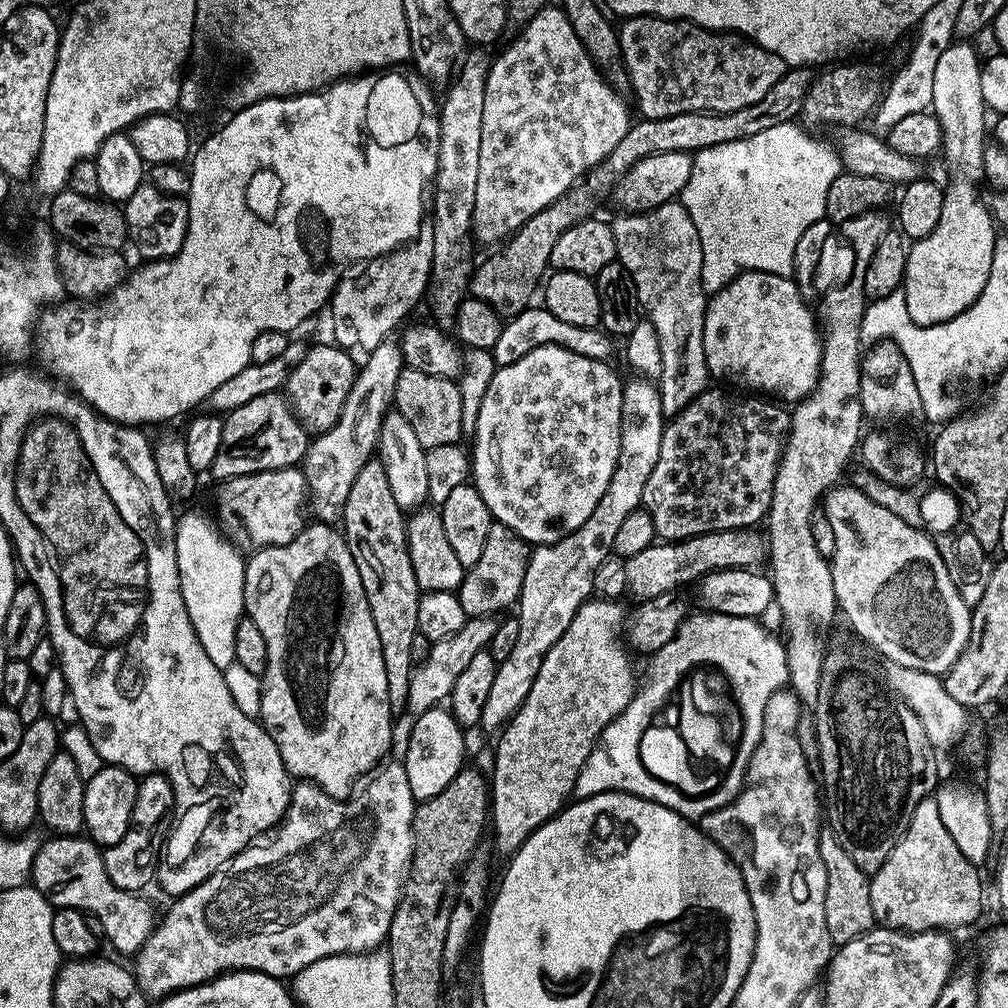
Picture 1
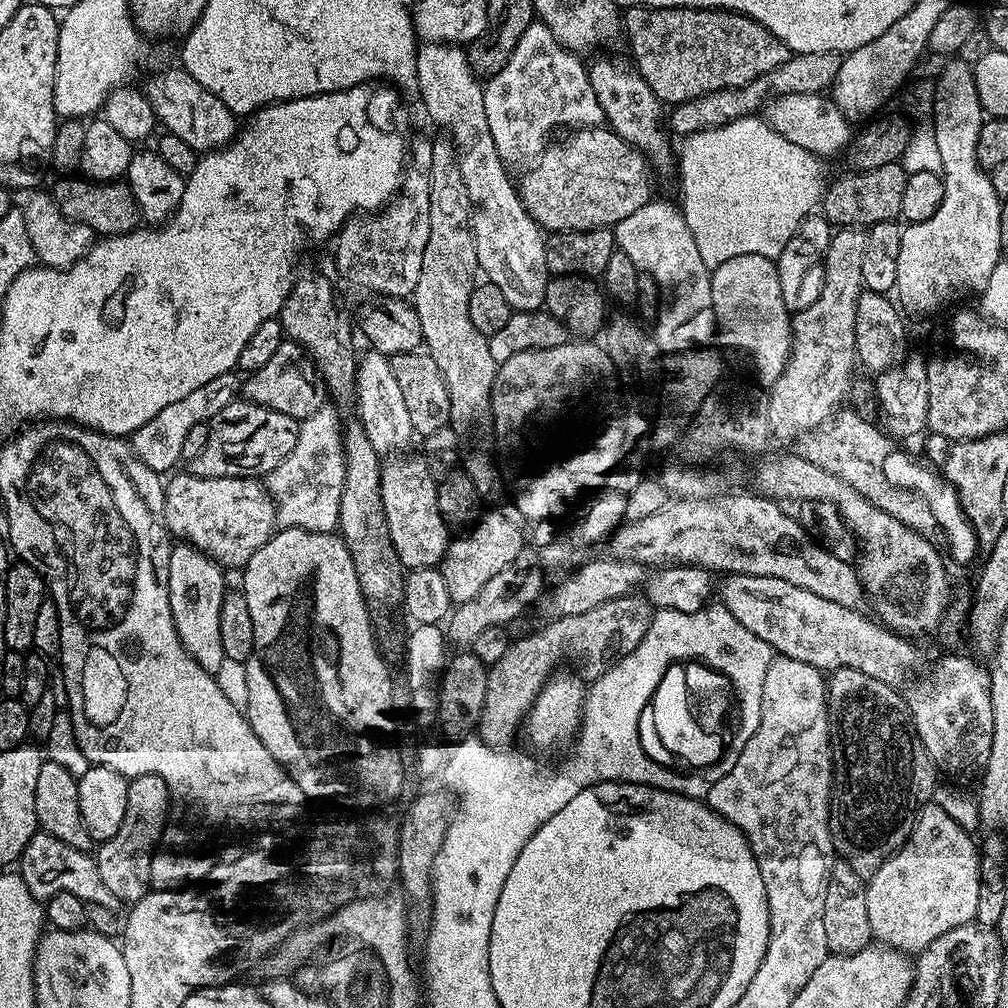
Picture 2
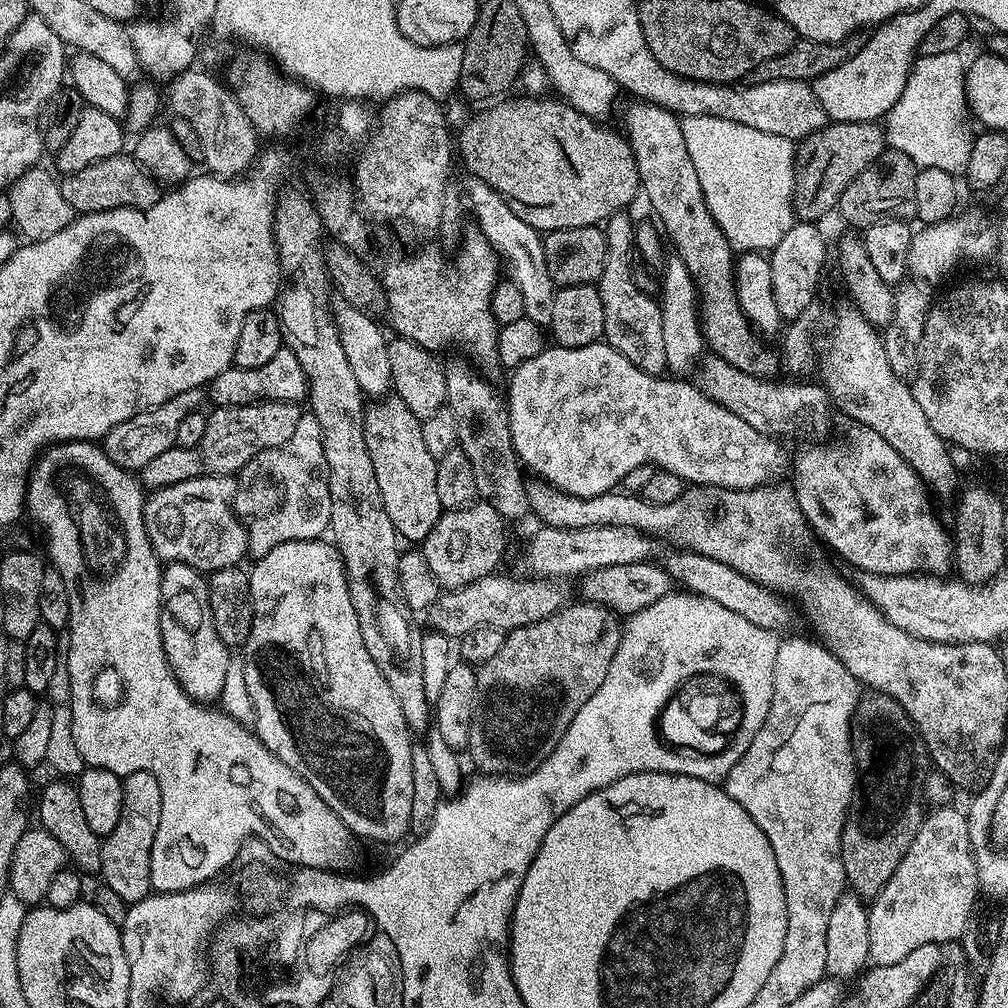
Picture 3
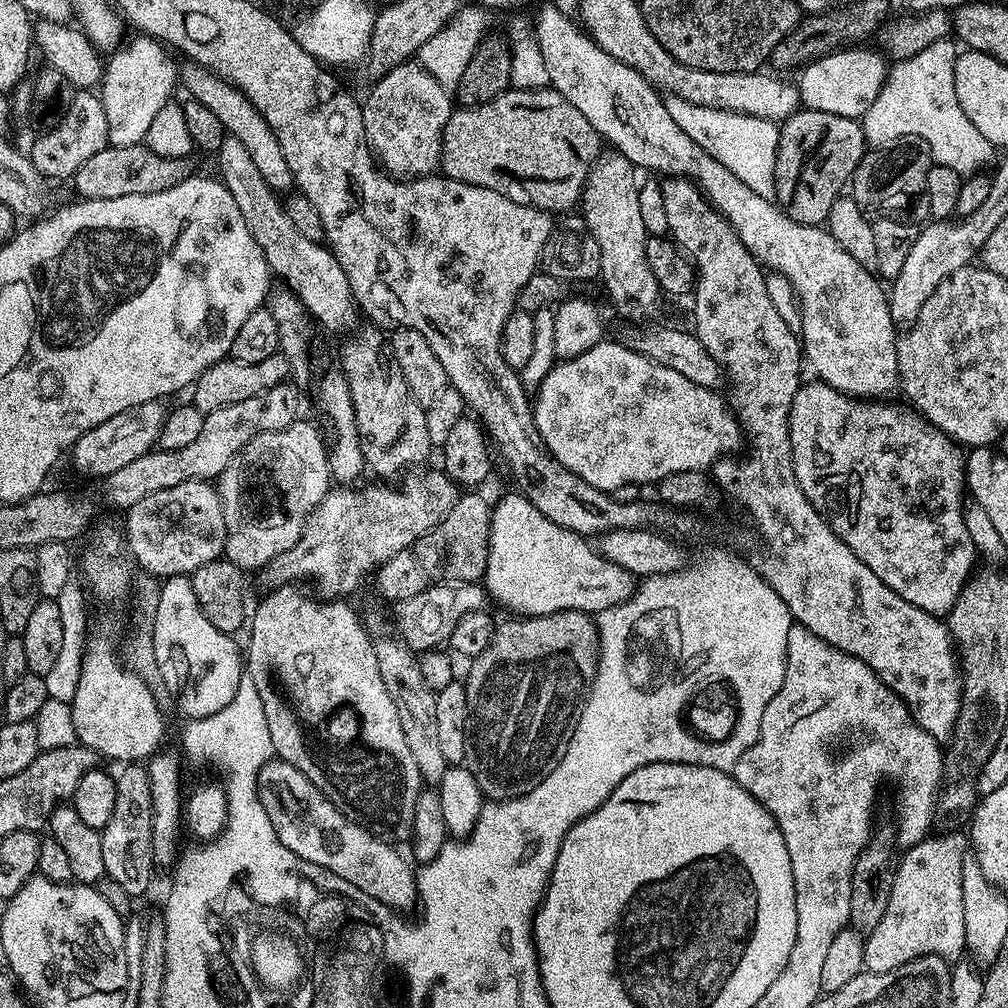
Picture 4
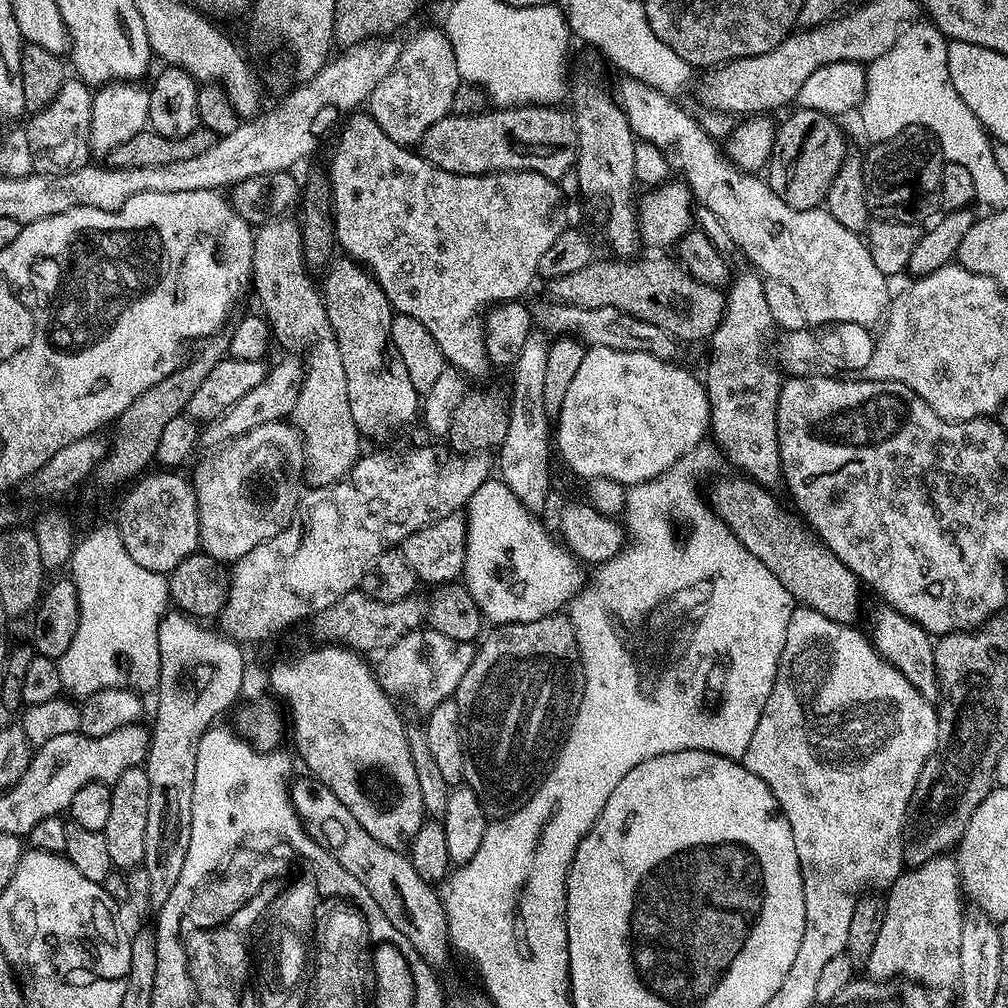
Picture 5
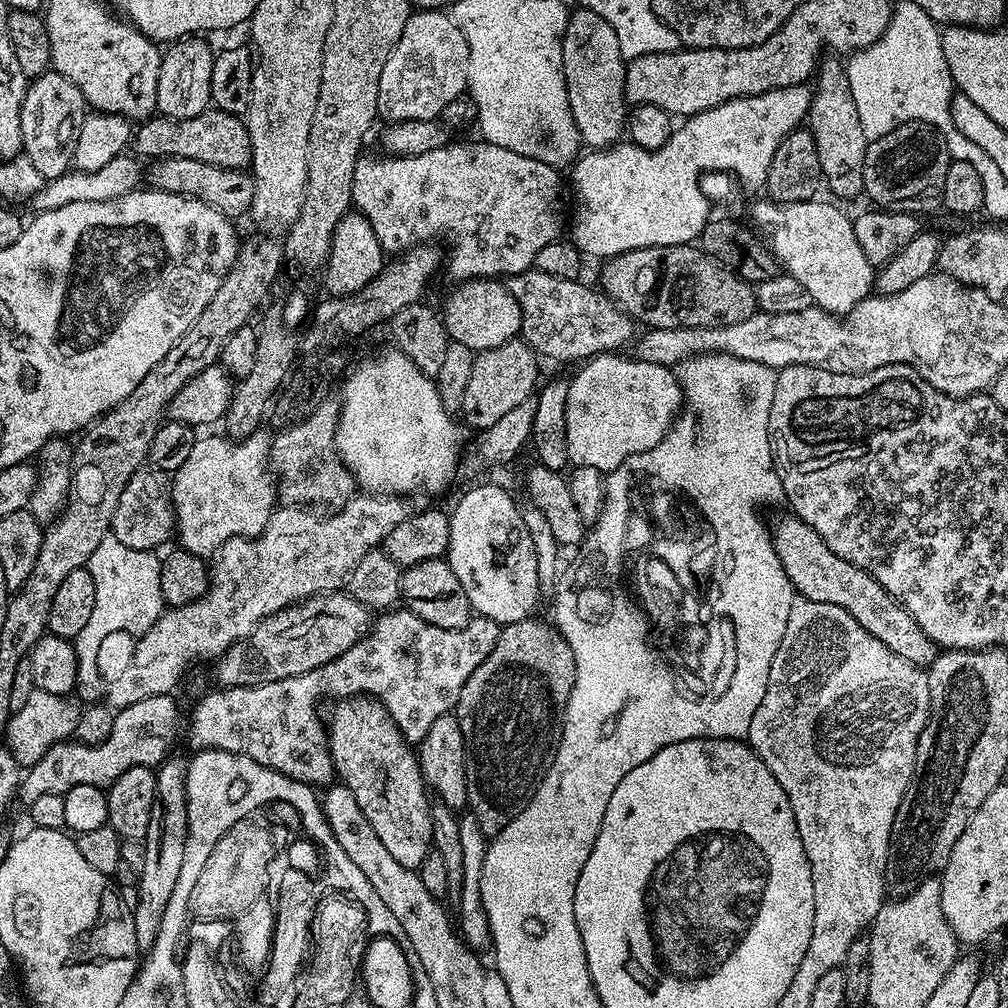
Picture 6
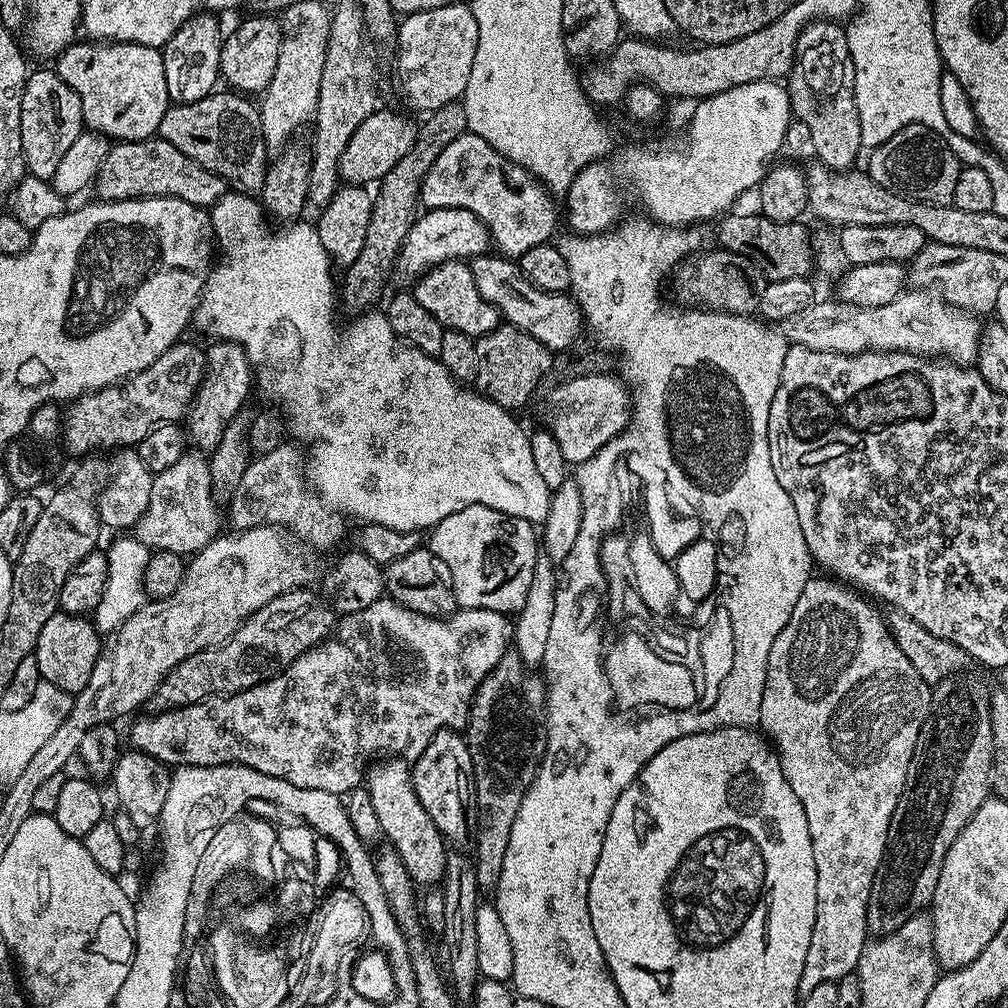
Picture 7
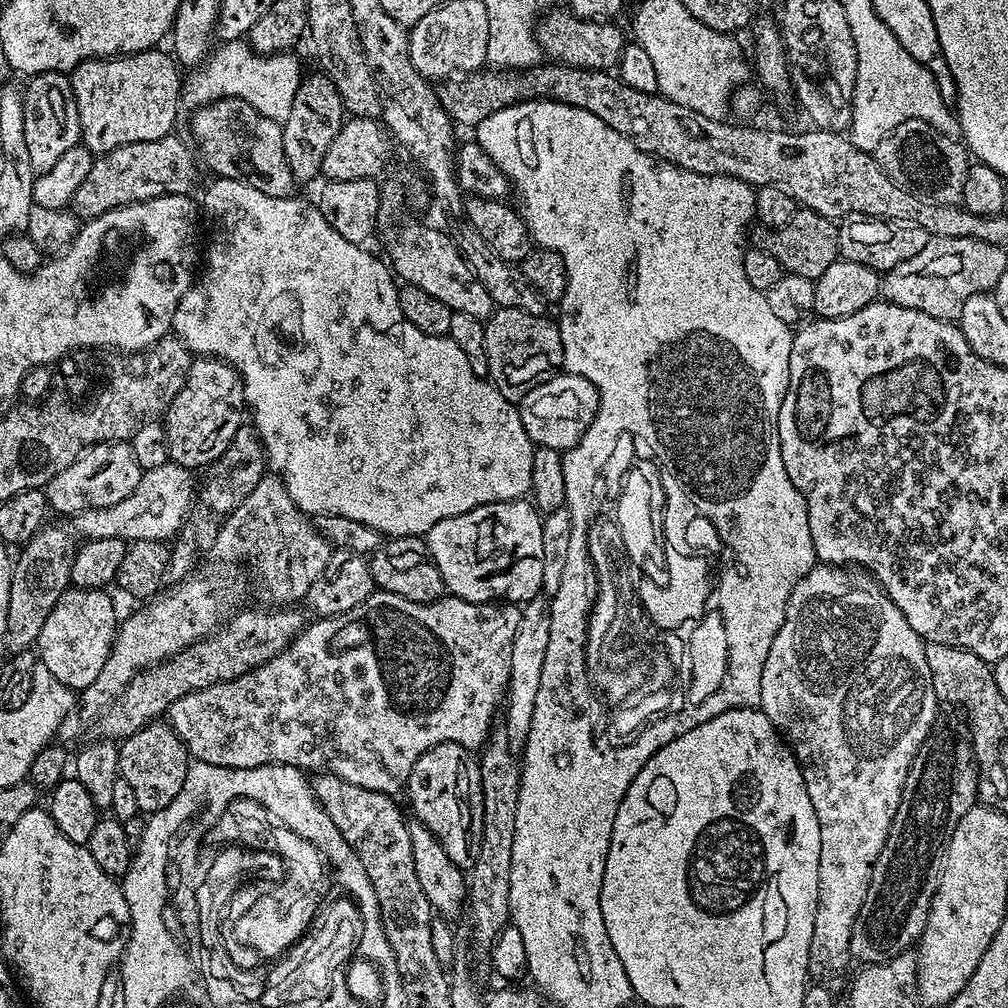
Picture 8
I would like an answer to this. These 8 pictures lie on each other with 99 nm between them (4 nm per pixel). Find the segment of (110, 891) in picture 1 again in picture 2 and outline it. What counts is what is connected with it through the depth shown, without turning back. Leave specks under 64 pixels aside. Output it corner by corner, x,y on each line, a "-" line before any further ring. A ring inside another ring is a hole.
38,830
26,842
24,853
18,861
18,871
22,882
30,886
30,894
41,902
46,902
54,894
74,894
74,898
82,898
87,905
101,904
104,907
112,908
114,901
110,890
106,890
102,883
102,877
98,874
95,855
74,850
74,846
66,846
58,838
54,838
48,832

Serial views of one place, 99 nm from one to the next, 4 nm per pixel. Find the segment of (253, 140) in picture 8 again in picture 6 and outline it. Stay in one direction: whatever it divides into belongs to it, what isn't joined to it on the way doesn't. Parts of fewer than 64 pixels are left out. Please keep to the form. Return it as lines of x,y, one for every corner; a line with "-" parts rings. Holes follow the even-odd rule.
215,106
185,120
167,120
162,115
153,115
135,129
131,147
137,157
149,156
149,161
152,162
165,156
181,156
219,168
241,170
247,169
252,163
252,139
248,133
247,123
241,117
231,116
229,112
222,112

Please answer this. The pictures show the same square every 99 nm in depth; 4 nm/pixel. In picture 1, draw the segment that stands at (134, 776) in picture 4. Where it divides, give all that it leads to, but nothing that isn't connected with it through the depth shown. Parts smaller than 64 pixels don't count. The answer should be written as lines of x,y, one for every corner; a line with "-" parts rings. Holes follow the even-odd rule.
149,772
137,783
132,824
126,834
122,834
122,842
103,849
106,872
116,886
127,892
143,893
144,887
155,881
156,865
160,862
160,853
170,831
169,825
164,825
164,819
173,815
175,806
172,783
163,772

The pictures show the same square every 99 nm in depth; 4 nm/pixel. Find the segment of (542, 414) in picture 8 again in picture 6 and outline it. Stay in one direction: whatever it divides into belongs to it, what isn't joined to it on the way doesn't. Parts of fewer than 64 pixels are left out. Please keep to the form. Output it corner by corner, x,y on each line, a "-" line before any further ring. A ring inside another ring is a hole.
625,354
593,356
576,377
571,377
566,398
566,442
568,458
573,465
594,466
599,472
613,472
622,458
650,450
663,438
682,408
680,381
673,371
642,362

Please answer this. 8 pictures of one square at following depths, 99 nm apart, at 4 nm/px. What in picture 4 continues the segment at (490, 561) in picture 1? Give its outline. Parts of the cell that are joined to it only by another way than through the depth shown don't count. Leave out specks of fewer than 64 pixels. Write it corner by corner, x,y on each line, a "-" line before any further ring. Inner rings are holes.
480,490
465,491
454,502
439,524
417,538
414,551
418,566
426,570
429,581
470,582
483,581
488,557
488,523
492,520
492,504

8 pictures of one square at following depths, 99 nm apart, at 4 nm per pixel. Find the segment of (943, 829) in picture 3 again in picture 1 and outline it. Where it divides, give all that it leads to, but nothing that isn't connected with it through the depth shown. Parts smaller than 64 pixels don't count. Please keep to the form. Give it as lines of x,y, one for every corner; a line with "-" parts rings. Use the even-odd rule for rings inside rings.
935,795
922,798
894,850
890,850
890,858
868,881
876,924
906,932
931,932
974,923
984,908
984,888
976,872
977,865
962,858
962,850
946,831

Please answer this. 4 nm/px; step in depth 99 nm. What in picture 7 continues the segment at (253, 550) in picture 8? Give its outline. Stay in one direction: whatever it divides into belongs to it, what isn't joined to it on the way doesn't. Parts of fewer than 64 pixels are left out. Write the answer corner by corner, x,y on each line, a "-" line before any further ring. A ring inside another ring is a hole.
295,443
278,445
270,454
252,458
246,466
240,484
235,485
226,504
226,516
232,519
232,528
263,528
279,526
307,547
323,554
344,536
345,517
331,509
306,483
305,457

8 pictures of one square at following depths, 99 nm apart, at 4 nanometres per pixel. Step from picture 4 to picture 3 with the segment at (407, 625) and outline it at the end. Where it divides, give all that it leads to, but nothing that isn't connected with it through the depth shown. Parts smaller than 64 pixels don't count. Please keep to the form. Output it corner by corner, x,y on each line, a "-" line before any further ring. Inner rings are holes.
493,574
478,578
478,582
470,582
461,588
441,591
437,600
426,613
431,631
440,632
449,638
465,636
477,626
494,626
506,634
530,626
534,622
542,622
542,618
550,618
559,608
569,603
570,596
556,578
527,578
528,580
511,580
508,576

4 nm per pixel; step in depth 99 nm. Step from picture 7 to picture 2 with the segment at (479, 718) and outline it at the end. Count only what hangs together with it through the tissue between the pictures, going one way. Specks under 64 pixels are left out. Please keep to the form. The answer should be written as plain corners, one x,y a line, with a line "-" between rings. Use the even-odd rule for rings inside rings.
629,594
602,602
586,614
558,616
549,619
549,624
529,636
513,639
512,644
488,669
486,702
482,706
482,718
478,735
485,744
497,750
508,750
516,740
516,731
521,731
528,712
534,706
544,684
567,660
576,663
575,671
585,681
591,682
607,674
630,650
646,638
654,609
647,596

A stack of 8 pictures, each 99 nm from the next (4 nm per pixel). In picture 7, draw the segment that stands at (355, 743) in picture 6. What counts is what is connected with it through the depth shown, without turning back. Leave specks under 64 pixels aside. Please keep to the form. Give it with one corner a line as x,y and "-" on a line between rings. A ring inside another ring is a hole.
399,758
377,759
367,769
366,787
370,794
370,802
374,802
374,814
378,814
383,839
402,858
402,864
406,866
406,874
410,874
413,885
439,885
444,879
450,848
438,826
434,826
430,814
426,814
422,802
418,802
418,794
412,785
409,761

